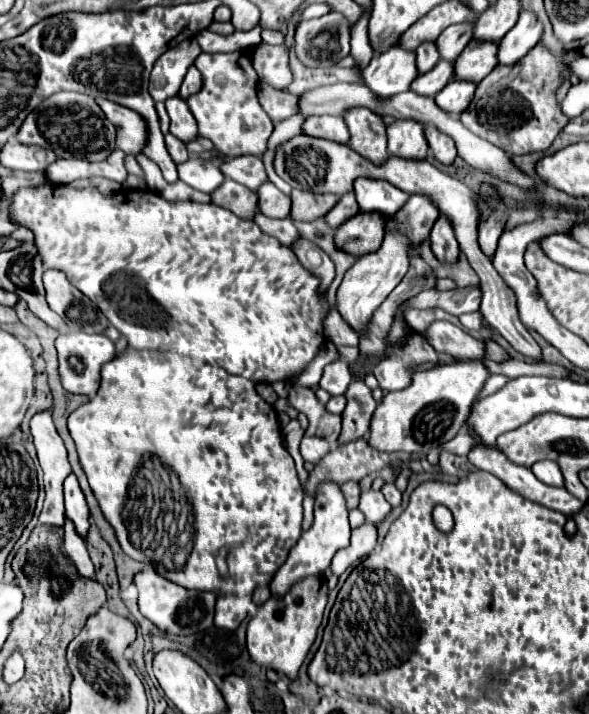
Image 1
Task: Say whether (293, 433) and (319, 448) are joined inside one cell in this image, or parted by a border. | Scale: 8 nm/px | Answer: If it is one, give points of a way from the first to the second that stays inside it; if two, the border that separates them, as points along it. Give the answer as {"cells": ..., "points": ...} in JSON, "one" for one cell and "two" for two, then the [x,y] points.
{"cells":"two","points":[[304,435],[303,440],[300,444],[300,452],[303,456],[303,459],[306,462]]}

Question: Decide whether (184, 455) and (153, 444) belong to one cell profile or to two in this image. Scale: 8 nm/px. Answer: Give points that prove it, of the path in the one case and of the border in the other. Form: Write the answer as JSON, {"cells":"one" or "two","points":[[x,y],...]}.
{"cells":"one","points":[[169,444]]}

